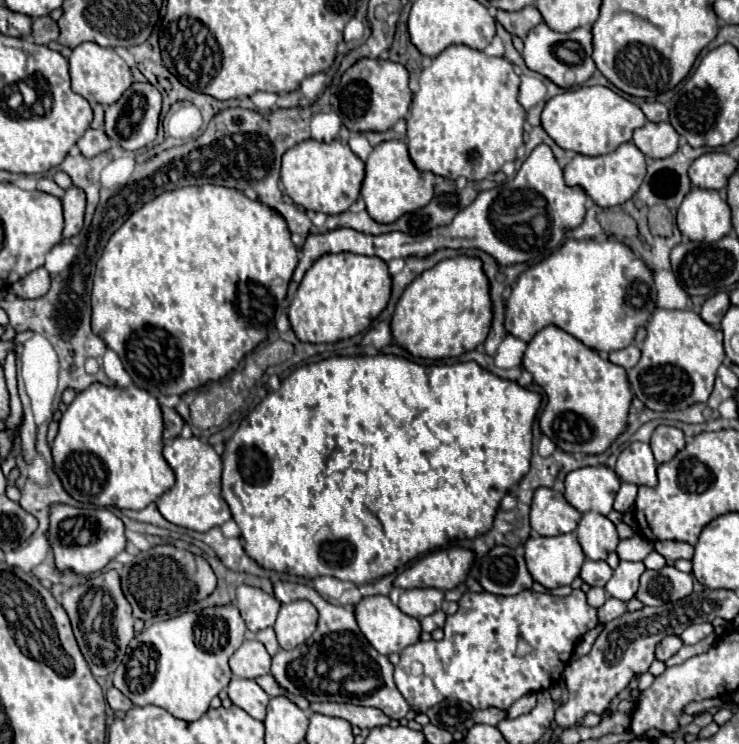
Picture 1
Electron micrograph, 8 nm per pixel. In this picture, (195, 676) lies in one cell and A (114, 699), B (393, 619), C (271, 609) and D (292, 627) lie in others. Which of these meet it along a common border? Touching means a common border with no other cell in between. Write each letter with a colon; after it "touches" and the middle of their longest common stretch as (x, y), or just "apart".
A: touches (123, 694)
B: apart
C: touches (241, 616)
D: apart

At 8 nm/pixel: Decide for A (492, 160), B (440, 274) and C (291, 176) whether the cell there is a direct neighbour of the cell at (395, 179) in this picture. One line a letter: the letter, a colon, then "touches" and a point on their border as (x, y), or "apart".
A: touches (415, 164)
B: apart
C: touches (362, 179)

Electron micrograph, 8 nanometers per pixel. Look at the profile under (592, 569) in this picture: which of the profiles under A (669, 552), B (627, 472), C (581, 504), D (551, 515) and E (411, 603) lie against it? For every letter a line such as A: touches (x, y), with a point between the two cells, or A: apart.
A: apart
B: apart
C: apart
D: apart
E: apart

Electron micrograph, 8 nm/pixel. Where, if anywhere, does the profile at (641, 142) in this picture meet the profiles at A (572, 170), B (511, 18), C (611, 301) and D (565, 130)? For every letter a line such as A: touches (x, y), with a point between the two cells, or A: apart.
A: touches (639, 150)
B: apart
C: apart
D: touches (636, 129)

